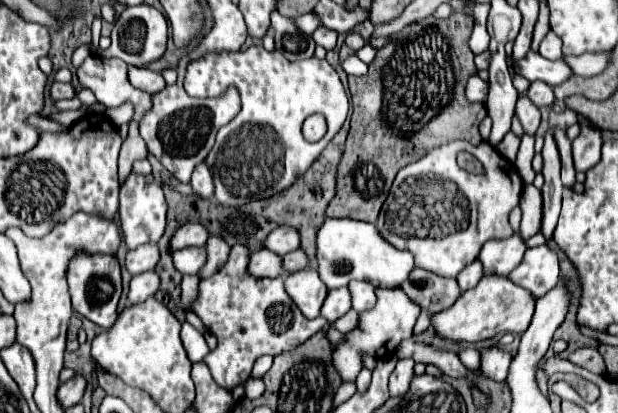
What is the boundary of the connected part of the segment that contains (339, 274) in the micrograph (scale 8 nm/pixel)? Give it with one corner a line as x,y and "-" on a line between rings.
326,219
318,229
318,273
328,289
348,287
350,279
370,281
376,287
396,289
402,281
410,279
414,255
410,251
398,251
394,245
382,239
378,227
354,219

